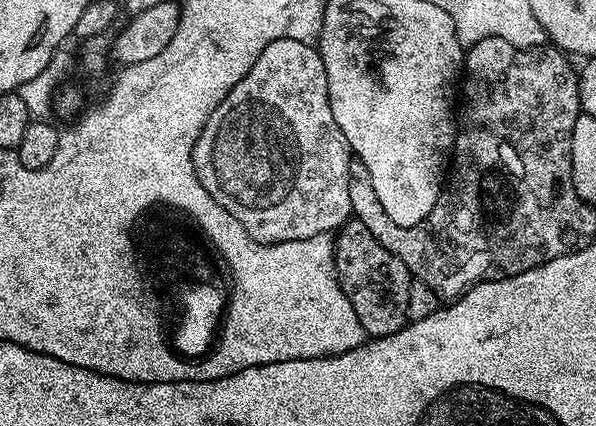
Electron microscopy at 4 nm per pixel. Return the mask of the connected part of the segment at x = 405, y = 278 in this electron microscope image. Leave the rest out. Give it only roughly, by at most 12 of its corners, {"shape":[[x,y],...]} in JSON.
{"shape":[[355,217],[336,278],[365,336],[409,322],[408,267]]}

